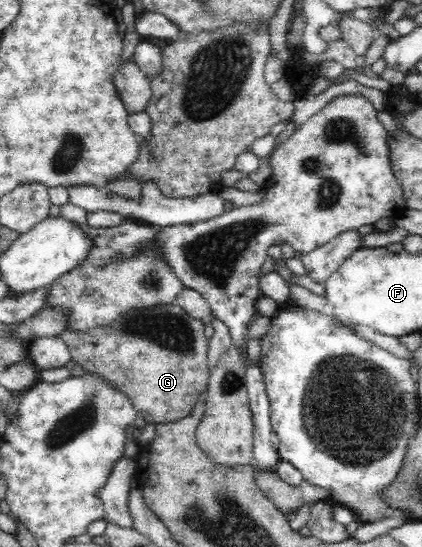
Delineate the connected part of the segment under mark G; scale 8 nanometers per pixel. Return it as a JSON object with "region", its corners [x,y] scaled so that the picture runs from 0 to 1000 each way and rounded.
{"region":[[[419,554],[310,565],[263,592],[232,594],[206,607],[156,603],[156,609],[142,609],[137,616],[156,625],[173,664],[230,682],[263,707],[296,718],[315,733],[320,753],[346,773],[398,773],[445,761],[495,702],[498,684],[488,662],[493,620],[483,611],[483,592],[479,585],[450,580]]]}

